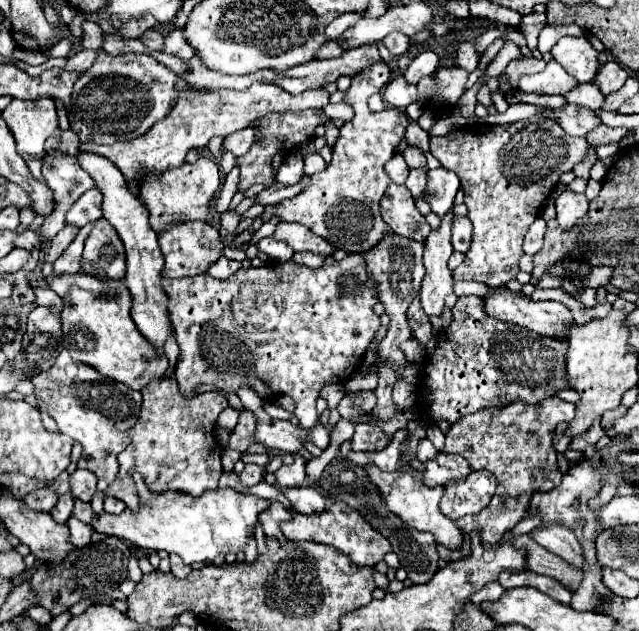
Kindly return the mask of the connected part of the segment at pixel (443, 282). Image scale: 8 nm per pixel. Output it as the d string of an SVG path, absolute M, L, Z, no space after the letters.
M451 211L441 219L441 229L429 233L425 241L425 253L423 253L423 263L425 263L425 277L421 283L421 307L425 315L435 315L441 317L445 311L445 297L451 295L453 291L453 275L447 267L449 257L453 255L451 247Z

